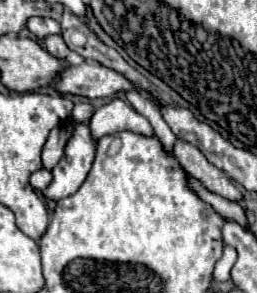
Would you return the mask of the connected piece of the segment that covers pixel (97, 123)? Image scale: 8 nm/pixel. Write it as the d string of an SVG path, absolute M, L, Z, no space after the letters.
M115 98L109 104L99 106L89 118L89 130L91 130L93 140L99 140L107 134L115 134L121 130L133 130L145 136L153 134L153 128L147 122L147 118L135 112L135 108L131 108L129 102L121 98Z

